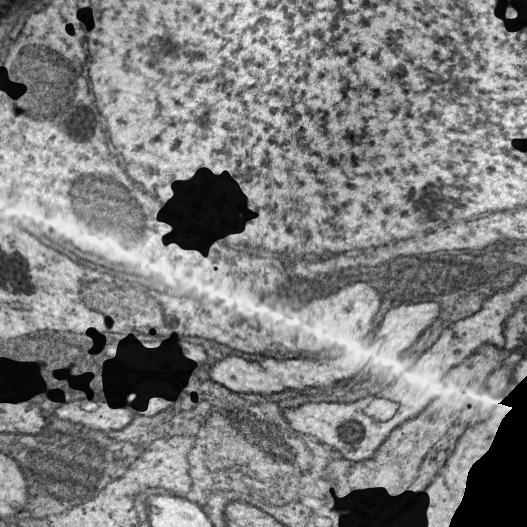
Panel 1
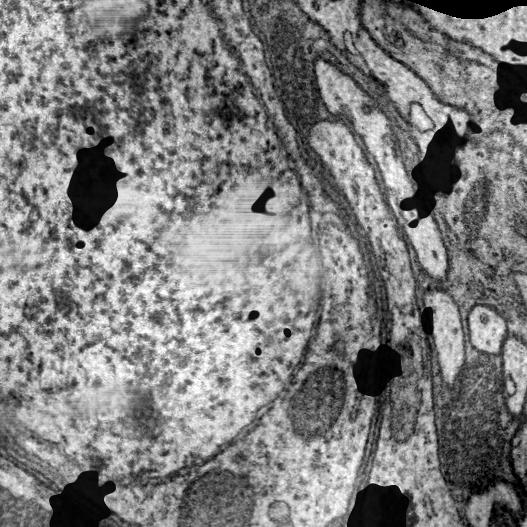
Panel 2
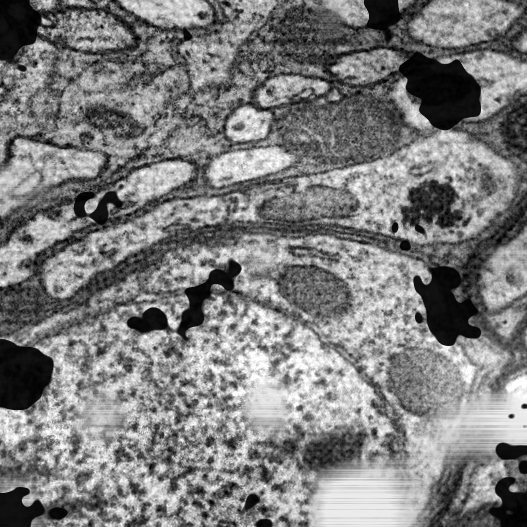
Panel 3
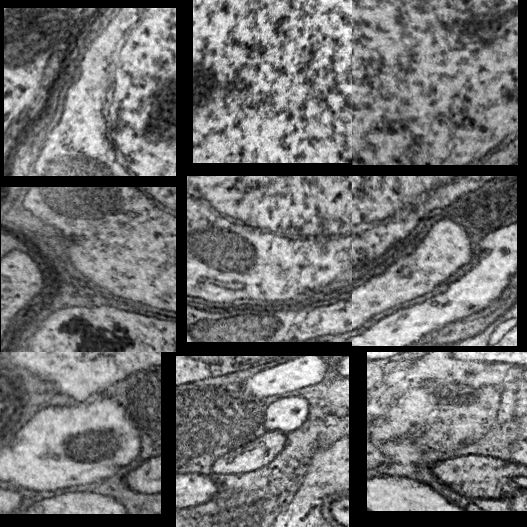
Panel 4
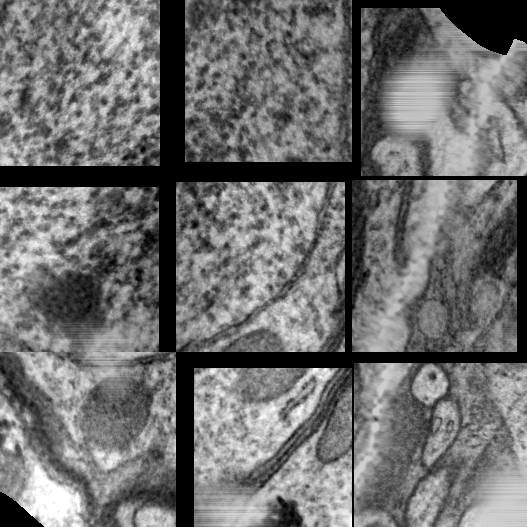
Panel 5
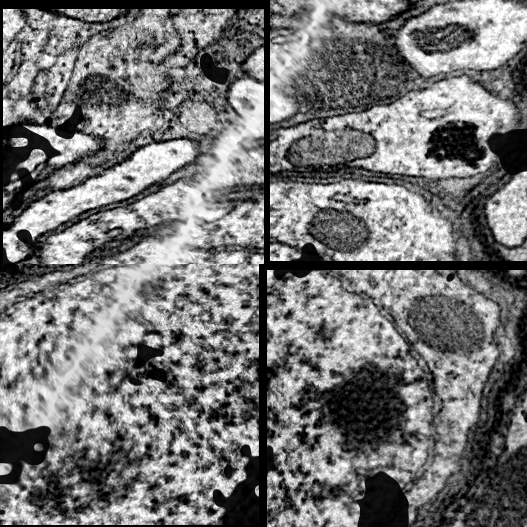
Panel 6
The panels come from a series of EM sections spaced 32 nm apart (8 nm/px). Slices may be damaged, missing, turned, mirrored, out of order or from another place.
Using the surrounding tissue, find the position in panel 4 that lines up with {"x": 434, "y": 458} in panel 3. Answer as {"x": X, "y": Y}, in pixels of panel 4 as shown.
{"x": 72, "y": 109}

